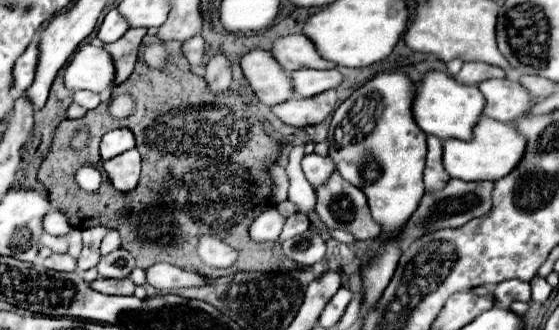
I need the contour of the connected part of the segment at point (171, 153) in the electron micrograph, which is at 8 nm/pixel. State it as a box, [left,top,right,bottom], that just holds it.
[38,41,294,271]

